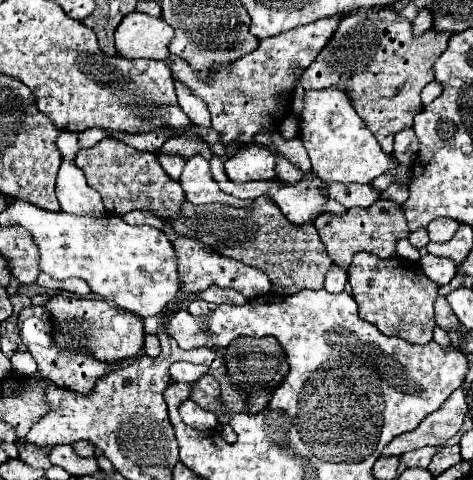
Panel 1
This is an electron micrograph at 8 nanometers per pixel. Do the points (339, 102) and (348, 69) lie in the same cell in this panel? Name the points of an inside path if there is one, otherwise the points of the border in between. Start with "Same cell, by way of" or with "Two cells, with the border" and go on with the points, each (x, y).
Two cells, with the border (314, 91), (331, 87), (343, 88), (346, 92), (349, 92), (354, 108), (362, 119)

